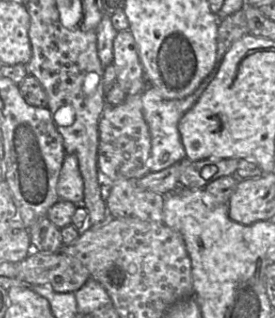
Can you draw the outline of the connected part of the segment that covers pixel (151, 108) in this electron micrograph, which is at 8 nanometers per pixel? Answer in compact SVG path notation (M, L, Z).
M215 65L213 71L202 81L194 93L186 98L166 99L153 86L147 86L141 93L142 112L151 139L150 157L147 162L150 173L166 169L186 157L186 152L178 130L178 123L183 115L196 103L208 84L213 80L218 67L219 65Z

